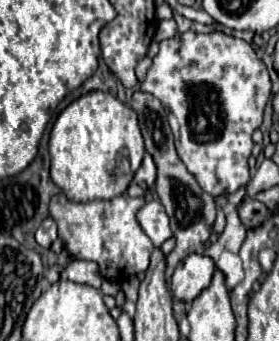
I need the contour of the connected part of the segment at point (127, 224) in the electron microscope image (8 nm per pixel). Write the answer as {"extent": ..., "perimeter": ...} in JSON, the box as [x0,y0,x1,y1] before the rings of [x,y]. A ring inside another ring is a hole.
{"extent":[49,194,153,280],"perimeter":[[[63,194],[51,198],[49,216],[57,222],[59,238],[63,240],[67,252],[73,258],[93,260],[99,264],[105,278],[125,280],[135,274],[141,274],[149,266],[149,256],[153,252],[153,242],[141,230],[135,220],[135,214],[145,204],[143,198],[131,198],[121,194],[111,200],[93,200],[93,202],[71,202]],[[55,198],[59,198],[59,208],[55,210]]]}

